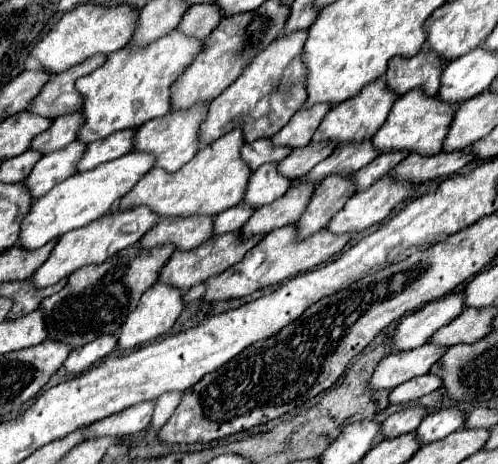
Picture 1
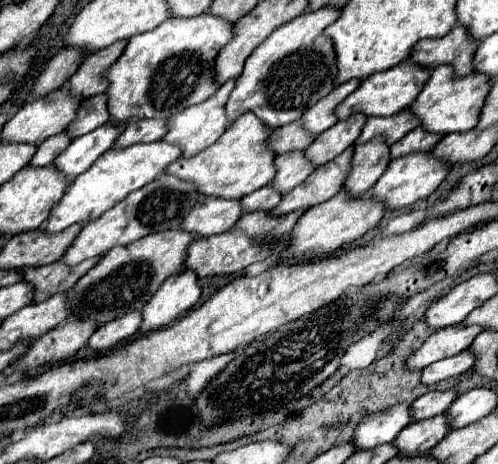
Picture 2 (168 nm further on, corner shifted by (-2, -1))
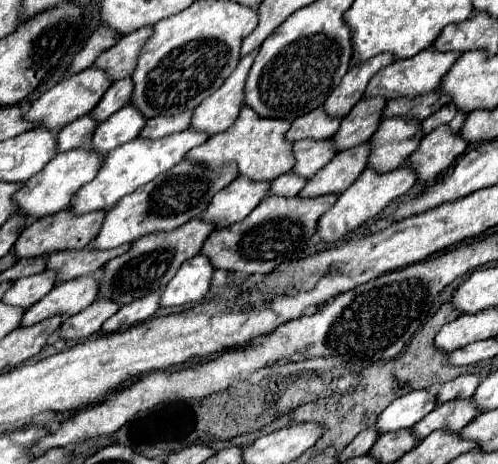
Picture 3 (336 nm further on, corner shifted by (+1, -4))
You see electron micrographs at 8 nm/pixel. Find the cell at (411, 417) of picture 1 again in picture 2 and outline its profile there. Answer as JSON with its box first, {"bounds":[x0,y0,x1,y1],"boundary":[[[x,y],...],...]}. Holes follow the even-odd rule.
{"bounds":[410,392,456,422],"boundary":[[[428,392],[428,394],[420,396],[420,398],[416,398],[410,404],[412,422],[426,420],[426,418],[432,418],[432,416],[442,414],[452,404],[454,398],[456,398],[454,392]]]}

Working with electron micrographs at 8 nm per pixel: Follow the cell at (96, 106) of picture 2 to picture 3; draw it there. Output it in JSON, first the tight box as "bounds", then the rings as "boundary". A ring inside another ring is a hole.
{"bounds":[91,77,131,123],"boundary":[[[131,77],[119,79],[119,83],[113,83],[109,91],[103,95],[103,99],[99,101],[99,105],[91,111],[91,115],[95,117],[95,121],[101,123],[107,117],[111,117],[115,111],[125,107],[127,99],[131,99]]]}

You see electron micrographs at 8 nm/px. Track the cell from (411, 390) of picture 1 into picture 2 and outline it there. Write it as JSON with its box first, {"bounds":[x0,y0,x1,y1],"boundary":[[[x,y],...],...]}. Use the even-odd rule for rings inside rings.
{"bounds":[420,350,474,386],"boundary":[[[464,350],[464,352],[456,354],[456,356],[450,356],[450,358],[446,358],[446,360],[438,360],[438,362],[434,362],[434,364],[426,366],[426,368],[422,370],[420,382],[422,382],[424,386],[430,386],[430,384],[436,384],[436,382],[446,380],[446,378],[460,376],[460,374],[464,374],[466,370],[470,370],[472,364],[474,364],[474,356],[472,356],[468,350]]]}

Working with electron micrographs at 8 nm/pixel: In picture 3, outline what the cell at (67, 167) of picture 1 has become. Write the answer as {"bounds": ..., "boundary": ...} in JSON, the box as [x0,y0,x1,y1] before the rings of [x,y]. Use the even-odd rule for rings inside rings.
{"bounds":[85,105,147,155],"boundary":[[[127,105],[127,107],[119,109],[117,113],[113,113],[107,121],[103,121],[97,127],[97,133],[87,143],[85,149],[107,155],[111,149],[139,137],[145,123],[147,123],[147,119],[143,119],[143,113],[135,111],[135,107]]]}

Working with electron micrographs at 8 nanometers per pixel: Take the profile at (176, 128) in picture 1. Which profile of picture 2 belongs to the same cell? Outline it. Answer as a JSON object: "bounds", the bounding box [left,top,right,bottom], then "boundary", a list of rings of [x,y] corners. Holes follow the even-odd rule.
{"bounds":[162,80,234,158],"boundary":[[[228,80],[208,100],[204,100],[196,106],[188,106],[186,110],[170,116],[168,118],[168,132],[162,140],[168,142],[168,144],[178,146],[182,150],[182,158],[192,158],[192,156],[200,154],[202,150],[206,150],[208,146],[212,146],[224,134],[224,130],[230,126],[230,122],[224,116],[224,104],[226,104],[228,94],[232,92],[232,88],[234,88],[234,80]]]}

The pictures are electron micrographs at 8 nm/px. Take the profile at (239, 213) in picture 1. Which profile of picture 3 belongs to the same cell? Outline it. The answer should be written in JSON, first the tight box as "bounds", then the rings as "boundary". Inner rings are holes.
{"bounds":[271,173,307,197],"boundary":[[[285,173],[281,177],[277,177],[271,183],[271,195],[283,195],[283,197],[295,197],[299,195],[299,191],[307,185],[307,179],[299,179],[299,175]]]}

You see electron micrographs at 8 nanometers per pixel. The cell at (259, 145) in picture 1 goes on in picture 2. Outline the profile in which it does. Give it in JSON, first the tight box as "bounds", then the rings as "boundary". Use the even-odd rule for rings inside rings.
{"bounds":[266,120,314,156],"boundary":[[[298,120],[294,124],[274,128],[266,140],[266,146],[278,156],[278,154],[286,154],[292,150],[304,150],[312,140],[314,140],[314,136],[304,132],[302,122]]]}

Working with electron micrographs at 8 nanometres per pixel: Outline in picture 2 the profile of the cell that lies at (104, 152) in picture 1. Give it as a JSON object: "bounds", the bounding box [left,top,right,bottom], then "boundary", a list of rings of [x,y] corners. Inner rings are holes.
{"bounds":[112,120,166,150],"boundary":[[[134,120],[120,132],[112,148],[120,150],[142,142],[156,142],[162,140],[164,134],[166,134],[166,120]]]}

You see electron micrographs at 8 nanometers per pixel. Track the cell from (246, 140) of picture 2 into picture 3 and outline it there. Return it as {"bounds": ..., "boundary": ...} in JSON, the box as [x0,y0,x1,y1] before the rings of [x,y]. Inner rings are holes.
{"bounds":[187,107,295,181],"boundary":[[[243,107],[237,121],[227,131],[213,135],[203,145],[191,149],[191,153],[187,153],[187,159],[199,161],[213,171],[219,171],[225,163],[237,163],[239,175],[245,175],[251,181],[273,181],[279,175],[289,173],[295,165],[295,157],[291,155],[293,143],[285,139],[289,127],[291,123],[287,123],[285,119],[263,119],[253,109]]]}

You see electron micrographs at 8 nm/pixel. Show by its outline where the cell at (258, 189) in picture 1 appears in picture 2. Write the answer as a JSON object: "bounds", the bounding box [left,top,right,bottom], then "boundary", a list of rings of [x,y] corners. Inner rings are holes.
{"bounds":[270,150,314,194],"boundary":[[[298,150],[276,156],[274,168],[276,168],[276,174],[270,186],[280,194],[288,194],[292,188],[302,184],[314,170],[312,164],[304,158],[304,152],[298,152]]]}

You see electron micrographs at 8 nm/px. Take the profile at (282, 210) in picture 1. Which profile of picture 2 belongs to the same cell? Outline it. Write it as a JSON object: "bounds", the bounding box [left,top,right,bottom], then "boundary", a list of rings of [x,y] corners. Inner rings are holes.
{"bounds":[270,148,354,216],"boundary":[[[348,148],[332,162],[318,166],[300,186],[282,196],[282,202],[270,210],[270,216],[286,216],[296,210],[308,210],[324,200],[330,200],[342,190],[342,182],[350,170],[350,158],[354,150]]]}

